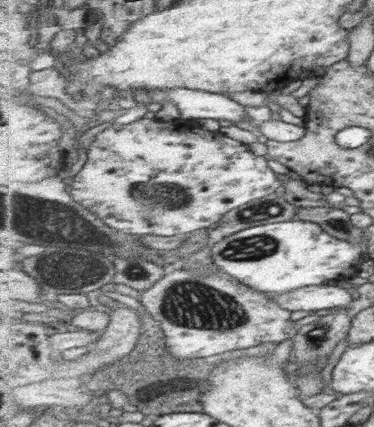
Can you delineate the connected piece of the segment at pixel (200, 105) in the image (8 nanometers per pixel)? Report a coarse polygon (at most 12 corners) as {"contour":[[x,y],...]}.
{"contour":[[182,89],[156,92],[150,103],[174,102],[183,119],[234,123],[246,106],[224,94]]}

